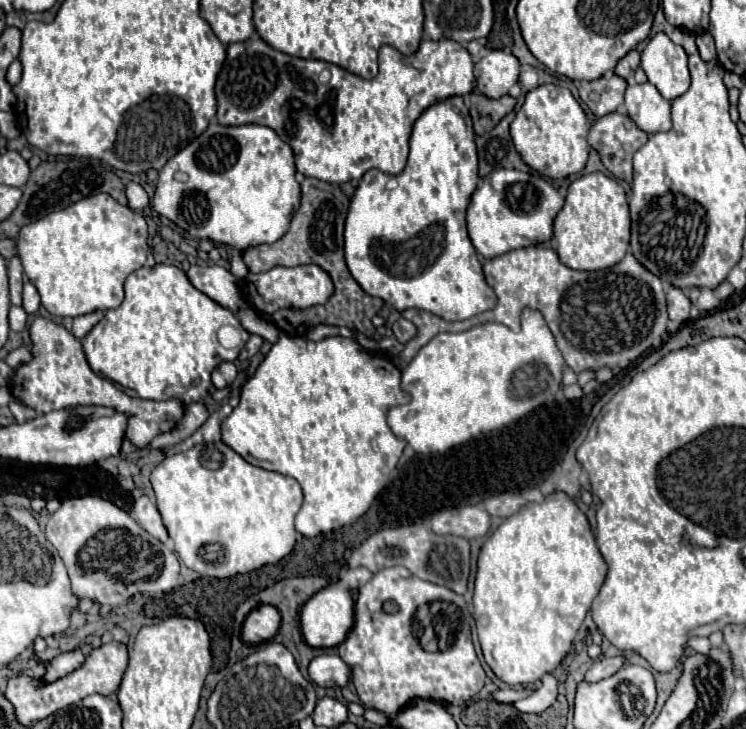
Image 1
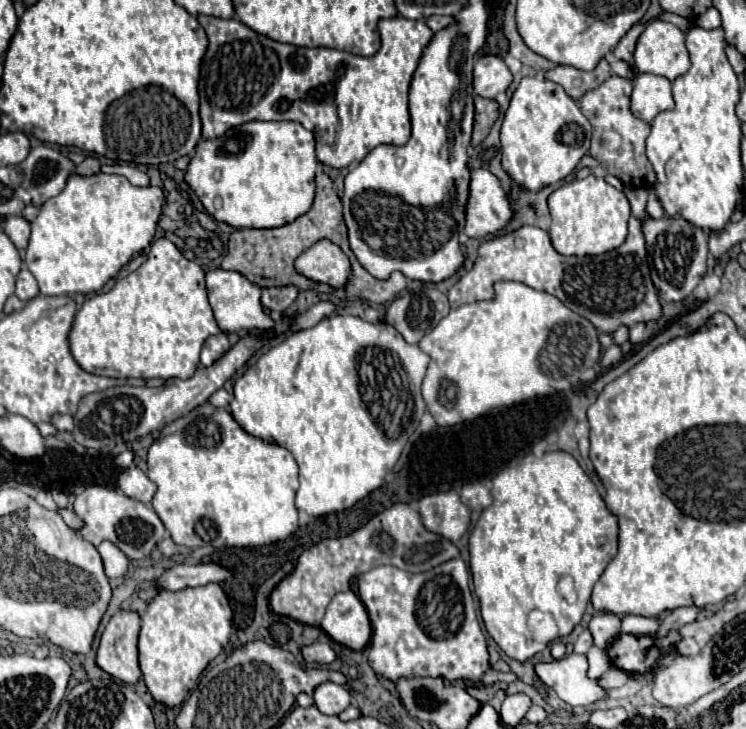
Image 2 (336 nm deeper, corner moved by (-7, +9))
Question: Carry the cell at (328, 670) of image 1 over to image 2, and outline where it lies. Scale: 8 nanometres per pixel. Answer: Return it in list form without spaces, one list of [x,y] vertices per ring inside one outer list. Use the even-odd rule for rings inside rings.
[[[311,643],[309,647],[303,649],[303,657],[309,663],[321,663],[321,665],[333,663],[337,659],[335,651],[327,643]]]

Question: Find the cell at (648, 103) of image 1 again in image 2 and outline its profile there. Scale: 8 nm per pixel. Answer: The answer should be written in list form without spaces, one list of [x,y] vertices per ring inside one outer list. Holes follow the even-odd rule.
[[[639,73],[633,79],[633,93],[631,93],[631,111],[635,117],[651,123],[655,115],[673,109],[671,97],[671,83],[665,77]]]

